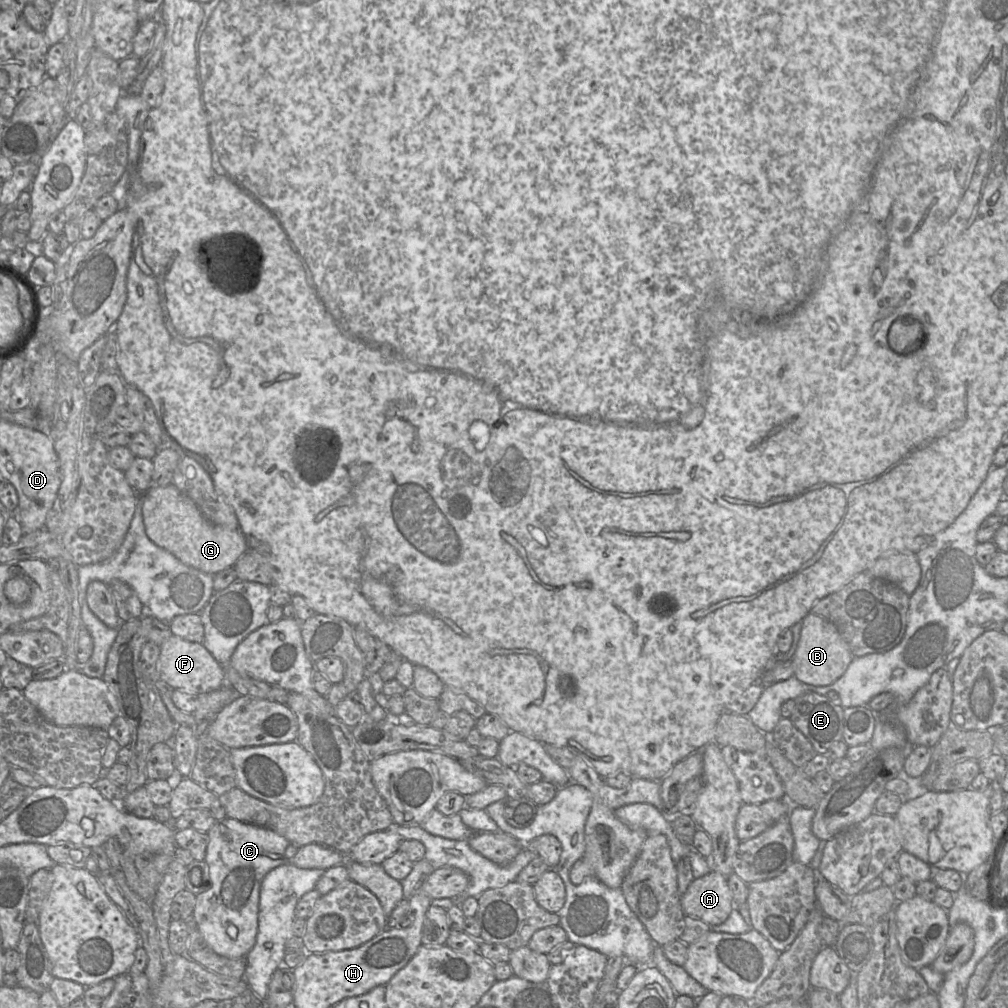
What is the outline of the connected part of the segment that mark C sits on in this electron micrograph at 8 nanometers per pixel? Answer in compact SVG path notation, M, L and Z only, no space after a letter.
M229 817L216 821L207 833L209 843L204 861L209 867L211 887L196 895L193 916L209 947L216 954L231 959L245 957L256 942L260 887L267 873L284 864L326 871L345 863L348 855L323 845L307 844L288 859L284 856L290 845L286 838L269 828Z

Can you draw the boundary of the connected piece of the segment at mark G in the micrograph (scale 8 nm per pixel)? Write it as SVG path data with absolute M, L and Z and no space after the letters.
M175 485L150 488L146 493L138 495L143 495L143 520L148 538L183 564L215 575L233 567L248 551L246 538L239 529L211 523L199 507Z

